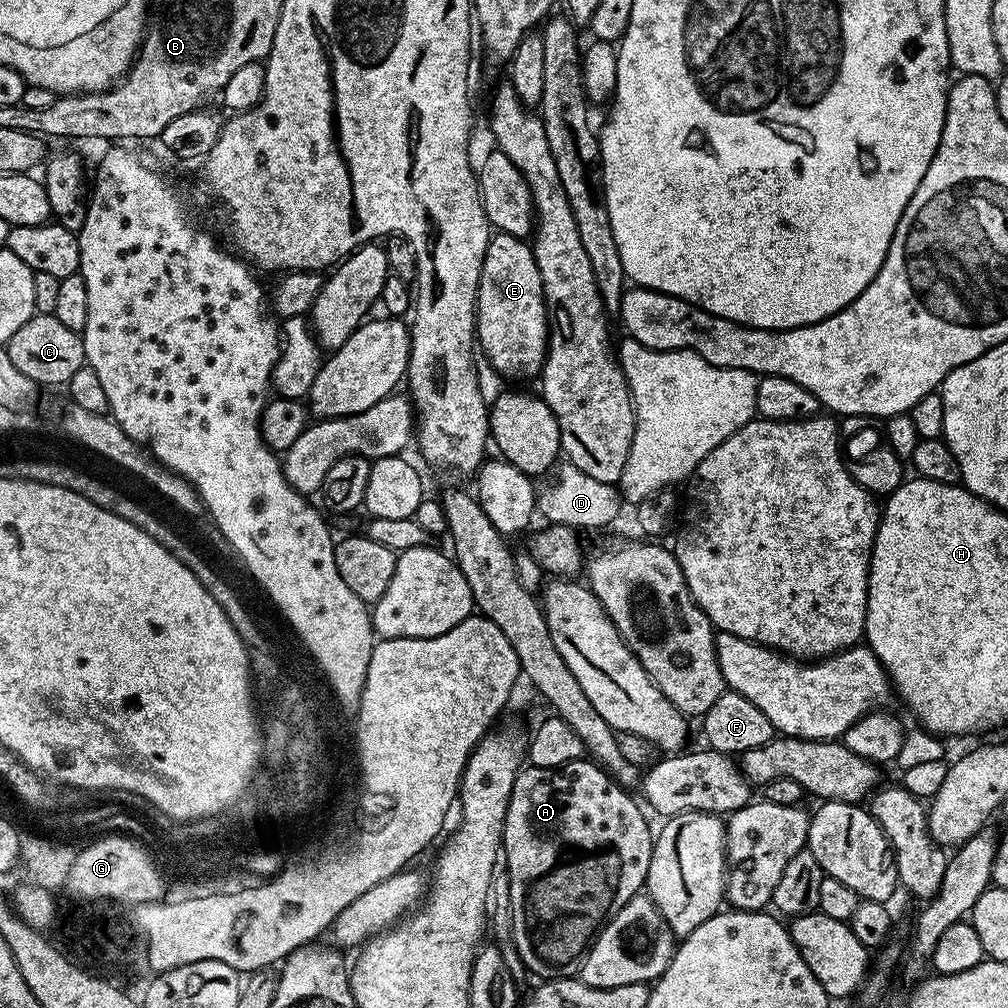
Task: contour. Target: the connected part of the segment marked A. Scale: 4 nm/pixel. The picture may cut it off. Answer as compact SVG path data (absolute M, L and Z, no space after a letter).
M588 758L563 764L560 768L533 768L528 766L516 775L514 790L504 819L502 860L503 863L508 863L506 871L509 878L510 906L513 914L512 941L527 971L532 976L540 976L536 978L541 981L557 980L563 976L576 976L590 954L593 940L607 926L609 920L622 910L624 904L630 902L645 887L650 858L652 857L654 832L653 829L648 829L648 820L644 817L645 809L643 807L640 809L624 792L627 791L617 784L615 779L601 765Z

